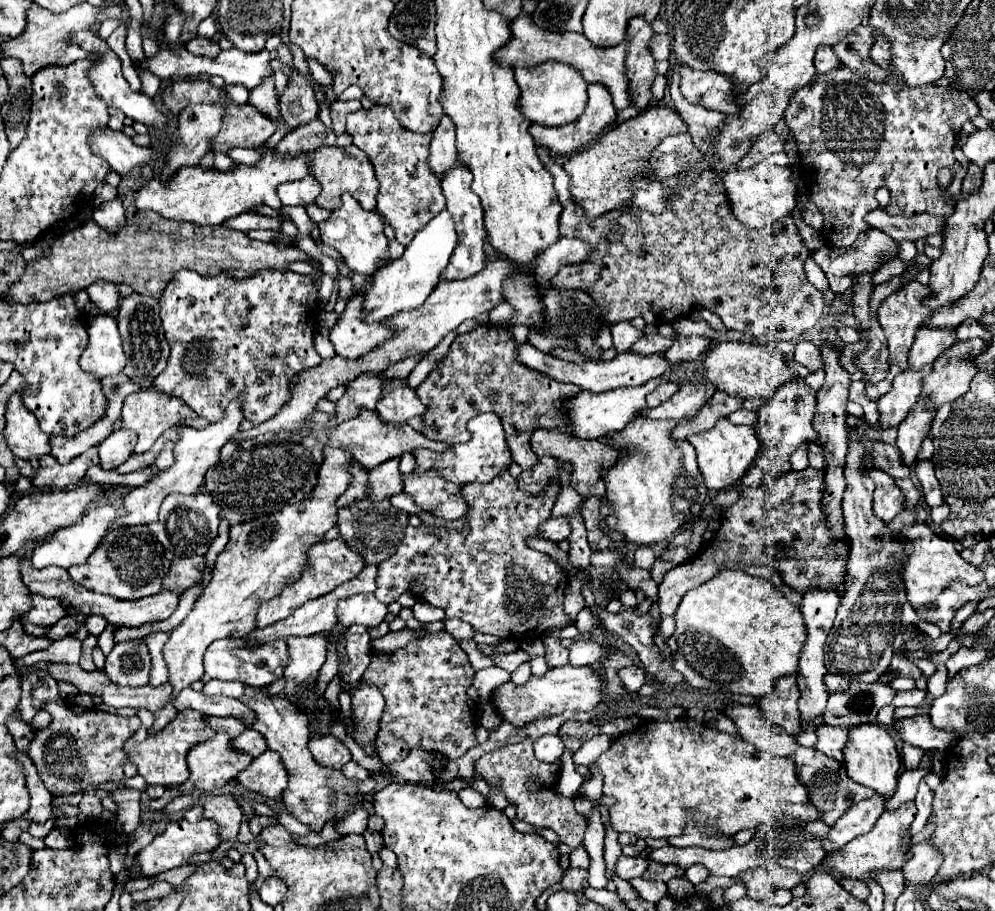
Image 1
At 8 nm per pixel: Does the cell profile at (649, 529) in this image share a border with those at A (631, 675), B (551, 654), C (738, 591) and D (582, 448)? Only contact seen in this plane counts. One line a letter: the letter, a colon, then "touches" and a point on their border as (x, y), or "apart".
A: apart
B: apart
C: apart
D: touches (610, 468)

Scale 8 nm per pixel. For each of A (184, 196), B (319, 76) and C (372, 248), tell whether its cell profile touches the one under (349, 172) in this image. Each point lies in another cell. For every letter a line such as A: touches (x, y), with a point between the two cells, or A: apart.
A: touches (308, 164)
B: apart
C: touches (355, 200)

